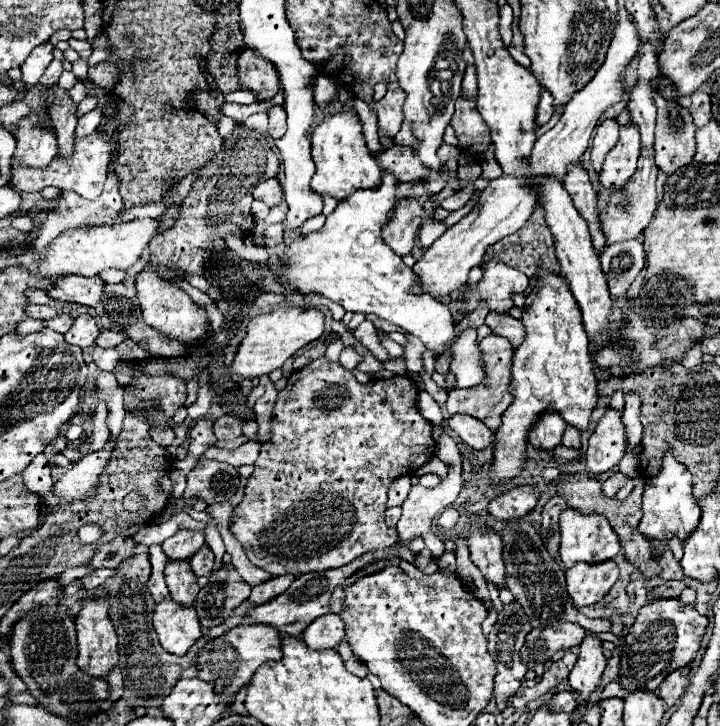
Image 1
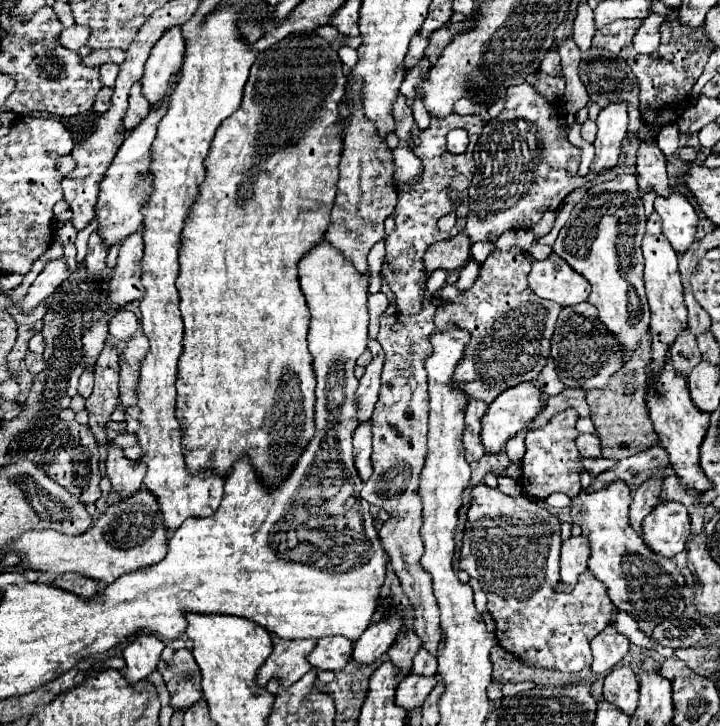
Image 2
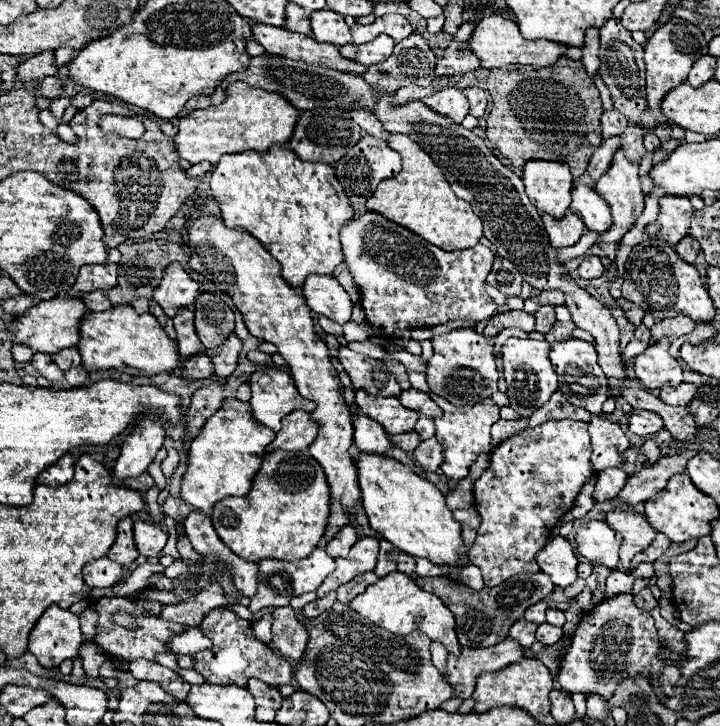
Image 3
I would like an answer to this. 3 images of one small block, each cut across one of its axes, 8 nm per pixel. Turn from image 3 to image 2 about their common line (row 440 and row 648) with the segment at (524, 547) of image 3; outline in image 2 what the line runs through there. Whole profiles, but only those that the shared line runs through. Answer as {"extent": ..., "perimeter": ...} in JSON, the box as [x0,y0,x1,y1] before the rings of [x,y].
{"extent":[458,484,614,672],"perimeter":[[[476,484],[470,492],[470,508],[468,508],[468,514],[466,514],[466,526],[464,526],[464,538],[462,538],[462,550],[460,550],[460,560],[458,560],[458,568],[460,570],[466,570],[472,578],[476,578],[484,590],[484,594],[488,596],[488,612],[490,616],[494,618],[496,622],[496,638],[498,638],[498,644],[514,654],[522,664],[526,666],[536,666],[536,668],[546,668],[546,670],[556,670],[556,672],[580,672],[582,668],[590,666],[592,664],[592,654],[590,654],[590,640],[594,636],[598,636],[610,622],[612,614],[614,614],[614,604],[610,604],[610,596],[606,592],[606,586],[590,572],[586,570],[584,574],[581,574],[578,578],[578,582],[570,594],[556,594],[552,588],[556,586],[558,582],[558,556],[560,556],[560,546],[562,546],[562,540],[560,540],[560,522],[556,516],[552,516],[546,508],[538,506],[534,500],[530,498],[524,498],[524,496],[506,496],[502,494],[500,490],[496,488],[490,488],[490,486],[484,486],[484,484]]]}

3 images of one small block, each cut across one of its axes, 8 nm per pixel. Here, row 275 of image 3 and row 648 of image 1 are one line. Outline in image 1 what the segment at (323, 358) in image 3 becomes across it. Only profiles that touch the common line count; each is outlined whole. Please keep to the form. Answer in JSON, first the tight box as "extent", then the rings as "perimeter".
{"extent":[196,624,282,696],"perimeter":[[[240,624],[226,634],[210,640],[196,656],[196,668],[198,678],[206,682],[214,682],[216,696],[236,696],[242,686],[250,682],[254,672],[260,664],[266,660],[278,660],[282,658],[280,650],[280,632],[274,632],[274,628],[266,628],[266,624]]]}

